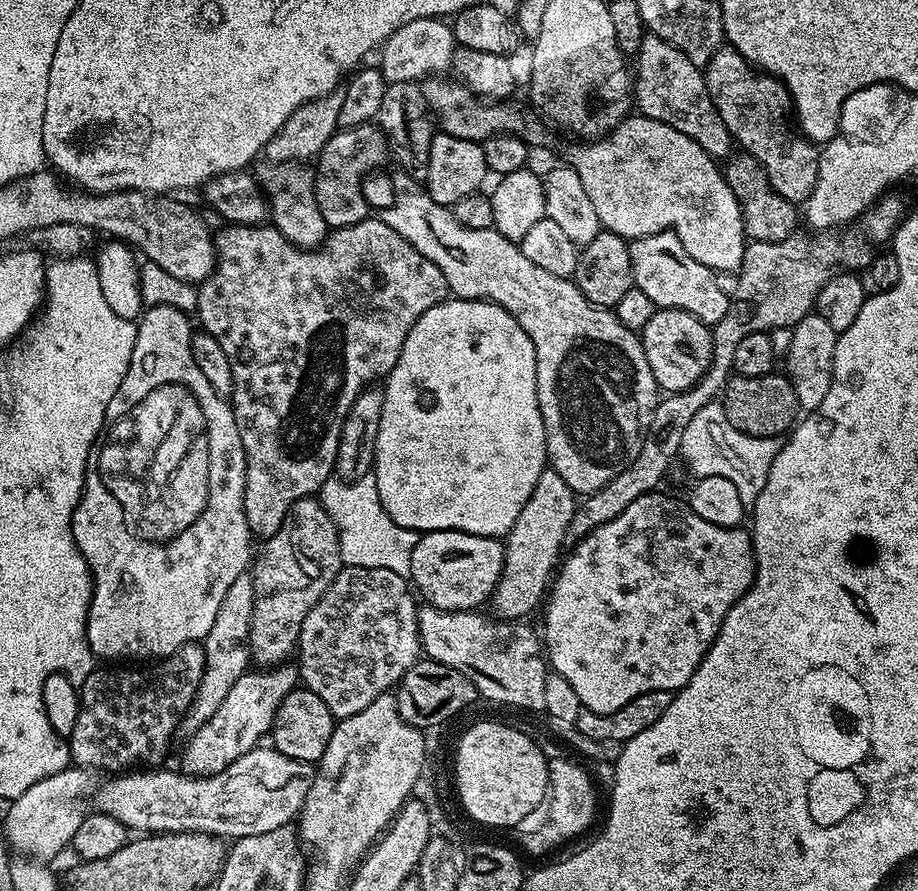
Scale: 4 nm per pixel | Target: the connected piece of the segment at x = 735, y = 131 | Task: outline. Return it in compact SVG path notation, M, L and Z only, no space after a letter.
M731 46L717 50L703 74L710 98L722 122L726 122L726 130L730 130L733 141L760 163L770 186L774 186L781 198L797 206L803 205L818 178L818 148L794 131L794 109L787 88L777 77L753 68Z

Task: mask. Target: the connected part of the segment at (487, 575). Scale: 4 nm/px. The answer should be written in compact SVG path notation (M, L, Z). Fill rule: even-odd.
M454 530L425 532L414 546L414 558L410 558L410 580L431 607L447 612L471 612L479 609L480 603L483 600L485 603L496 591L503 565L504 545L497 537Z

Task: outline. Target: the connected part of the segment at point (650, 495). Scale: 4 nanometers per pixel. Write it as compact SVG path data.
M660 490L646 493L642 498L630 502L630 506L626 506L626 510L618 514L618 518L598 526L592 535L585 536L573 547L576 549L569 556L567 553L563 557L550 584L550 595L543 609L544 632L542 628L542 648L546 653L547 663L555 675L566 678L566 682L574 686L574 694L578 694L581 705L598 714L622 710L622 706L626 706L630 698L638 698L638 694L646 694L650 690L675 693L685 688L694 670L698 670L702 658L716 641L726 614L744 597L756 578L756 554L752 551L752 537L743 527L723 528L714 522L706 522L706 518L698 518L698 514L694 514L694 510L690 510L683 499L675 500L674 497L663 496L662 493Z

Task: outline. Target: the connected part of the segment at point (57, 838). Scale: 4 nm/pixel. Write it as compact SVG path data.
M79 766L63 768L50 778L42 778L42 782L34 782L26 794L7 805L8 813L4 816L4 836L9 849L13 853L34 856L37 860L51 861L51 856L67 849L84 817L90 811L90 800L80 796L83 792L91 793L93 773Z

